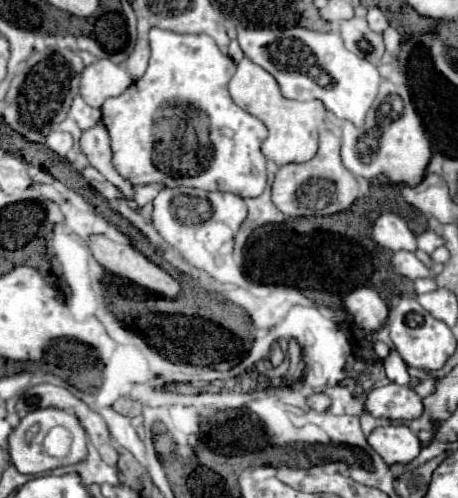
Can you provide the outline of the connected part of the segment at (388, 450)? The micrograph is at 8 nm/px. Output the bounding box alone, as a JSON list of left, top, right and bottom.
[368,425,420,465]

